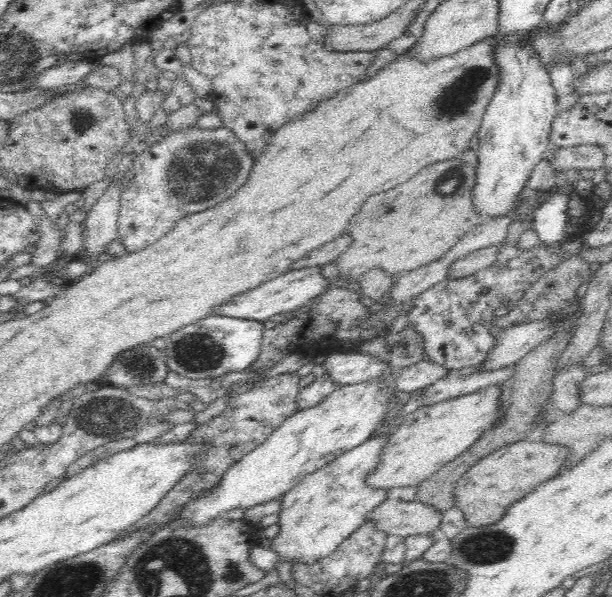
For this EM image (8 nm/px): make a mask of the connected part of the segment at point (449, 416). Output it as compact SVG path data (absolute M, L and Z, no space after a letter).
M501 385L488 386L472 394L422 406L405 416L404 422L394 429L381 450L379 463L365 478L372 488L417 486L430 478L448 461L460 456L470 444L476 442L486 428L499 417Z

